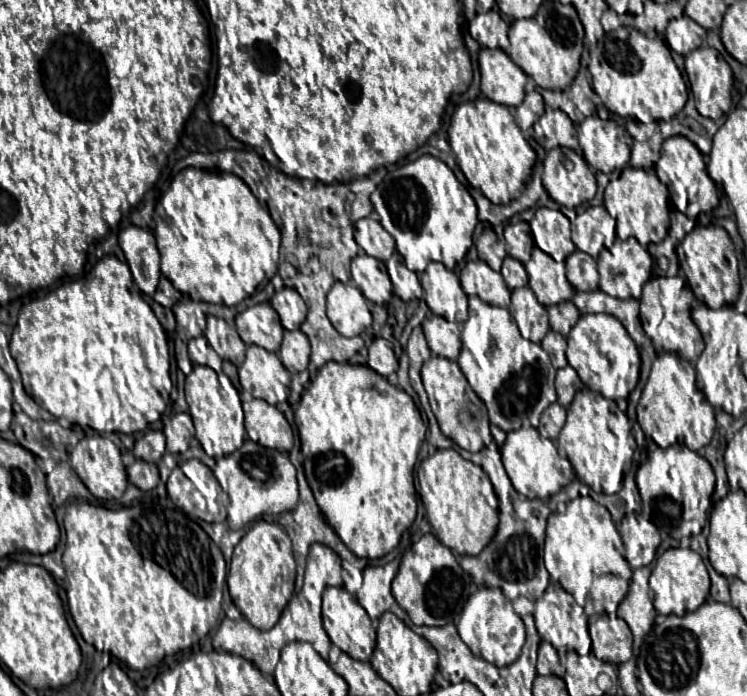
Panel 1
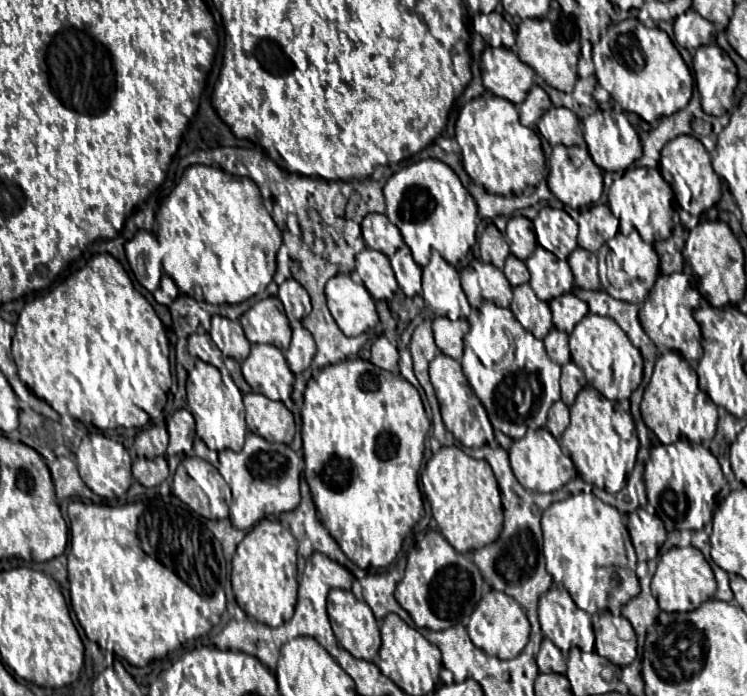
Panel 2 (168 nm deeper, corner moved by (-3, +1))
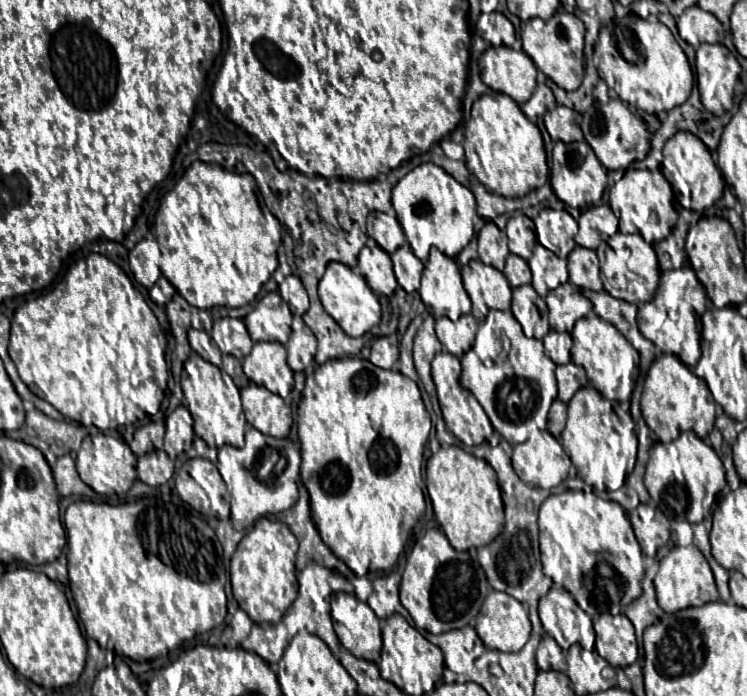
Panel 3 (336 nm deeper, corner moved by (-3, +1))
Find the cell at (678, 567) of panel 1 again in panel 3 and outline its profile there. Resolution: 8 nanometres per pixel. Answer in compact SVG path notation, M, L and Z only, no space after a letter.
M694 545L674 547L674 549L670 549L670 553L666 557L660 559L660 569L654 577L654 587L656 587L658 605L666 613L674 613L674 611L680 611L686 607L698 607L698 605L720 599L712 569L710 569L708 561L704 559L704 555L700 553L700 549L696 549Z

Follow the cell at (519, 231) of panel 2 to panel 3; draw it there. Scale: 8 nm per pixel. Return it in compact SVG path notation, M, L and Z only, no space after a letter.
M516 215L508 219L506 225L506 235L508 235L508 247L514 255L522 259L530 259L534 245L536 245L536 233L534 233L534 223L526 215Z

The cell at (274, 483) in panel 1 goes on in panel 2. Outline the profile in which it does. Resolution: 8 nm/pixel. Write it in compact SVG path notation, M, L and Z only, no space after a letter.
M254 433L246 435L246 443L242 451L221 451L218 454L219 466L218 471L232 489L232 505L230 505L230 521L238 529L250 529L256 521L264 519L266 515L278 515L284 511L292 511L298 507L300 501L300 459L298 455L284 443L270 443Z

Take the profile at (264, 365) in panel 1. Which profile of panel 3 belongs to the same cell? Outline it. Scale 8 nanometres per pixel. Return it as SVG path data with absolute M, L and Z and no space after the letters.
M258 341L242 361L242 367L250 381L283 399L289 396L294 386L294 371L286 363L286 349L282 343Z

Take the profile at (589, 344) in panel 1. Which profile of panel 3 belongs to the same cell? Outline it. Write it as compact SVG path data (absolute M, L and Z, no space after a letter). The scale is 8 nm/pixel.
M588 315L578 319L572 329L572 363L584 367L588 381L610 401L630 399L628 395L634 389L634 381L638 375L638 353L636 349L622 337L622 333L610 325L608 321L600 319L598 315Z

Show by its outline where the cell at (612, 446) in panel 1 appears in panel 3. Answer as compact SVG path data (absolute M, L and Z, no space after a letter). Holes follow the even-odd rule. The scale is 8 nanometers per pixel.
M592 385L578 389L578 393L574 393L574 397L568 403L568 423L562 431L560 443L566 449L572 463L576 465L578 475L598 491L621 488L628 471L634 469L636 463L638 440L635 436L635 423L630 412L626 413L624 409L623 407L623 417L616 415L614 403L602 397ZM596 417L600 419L598 425L596 425ZM608 417L612 419L610 423L606 421Z

